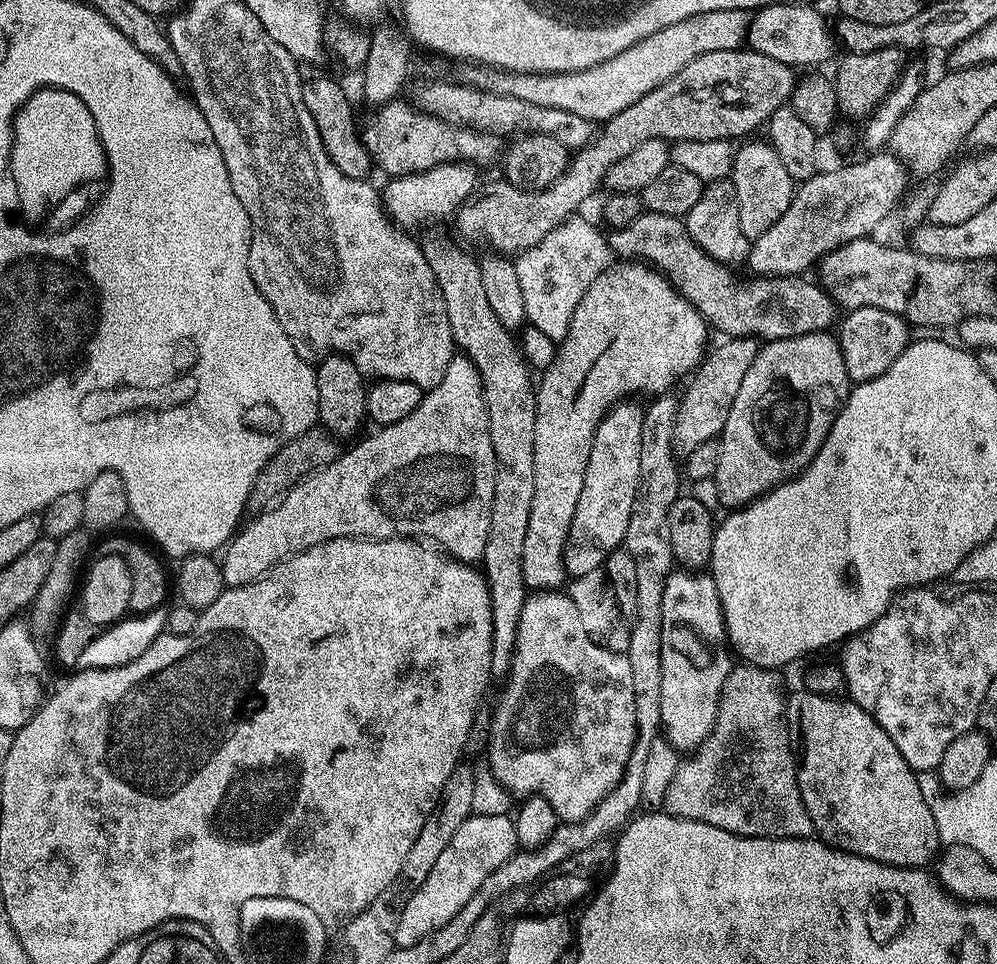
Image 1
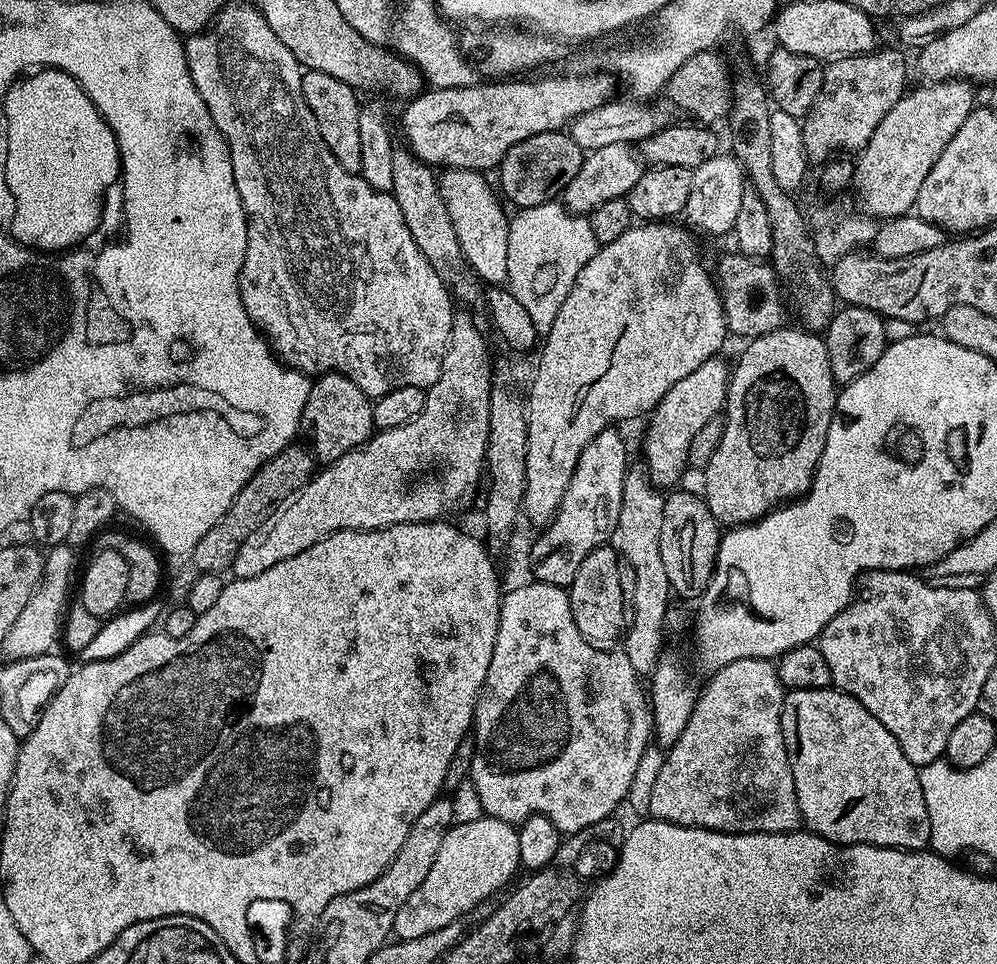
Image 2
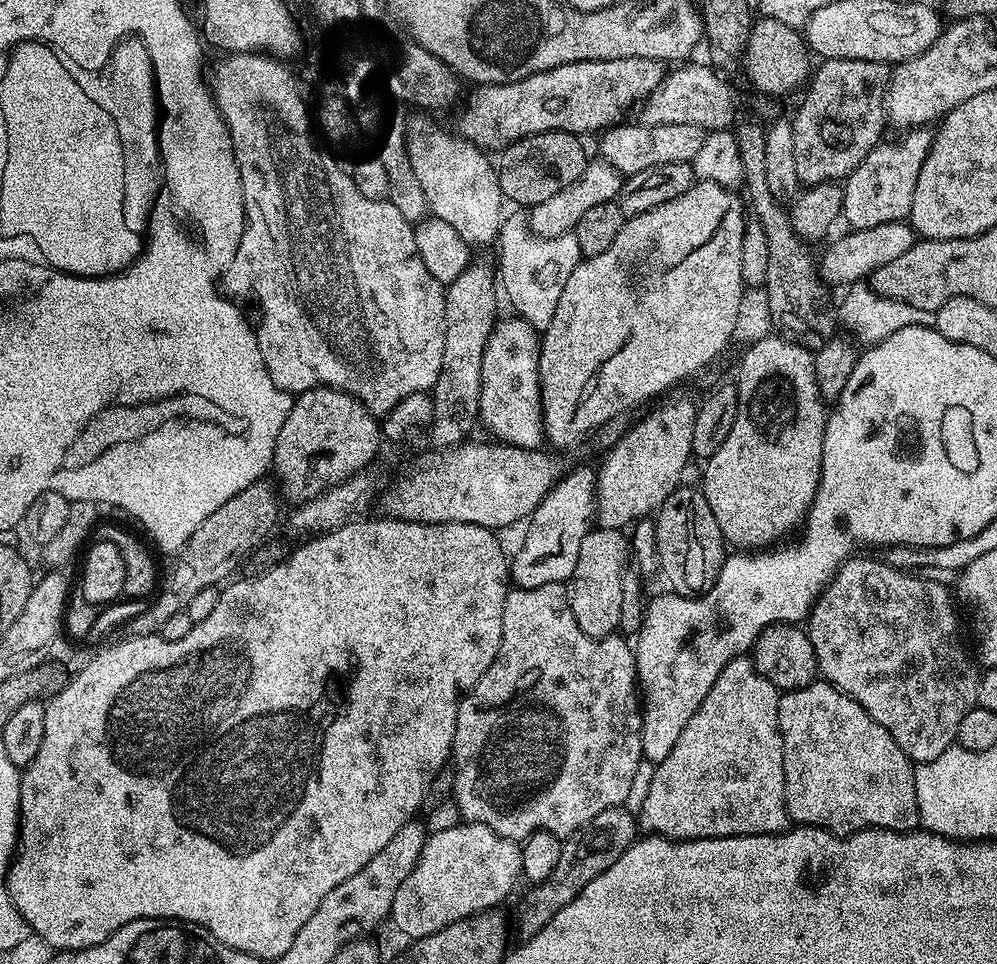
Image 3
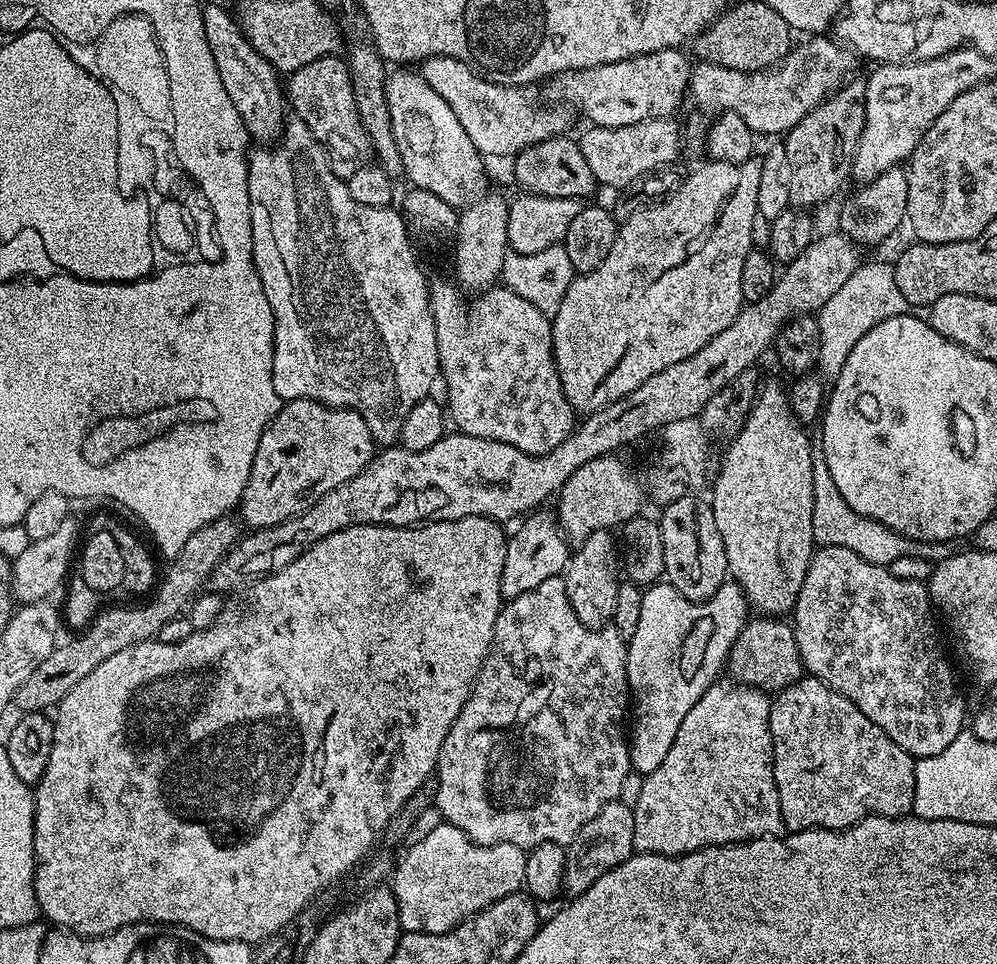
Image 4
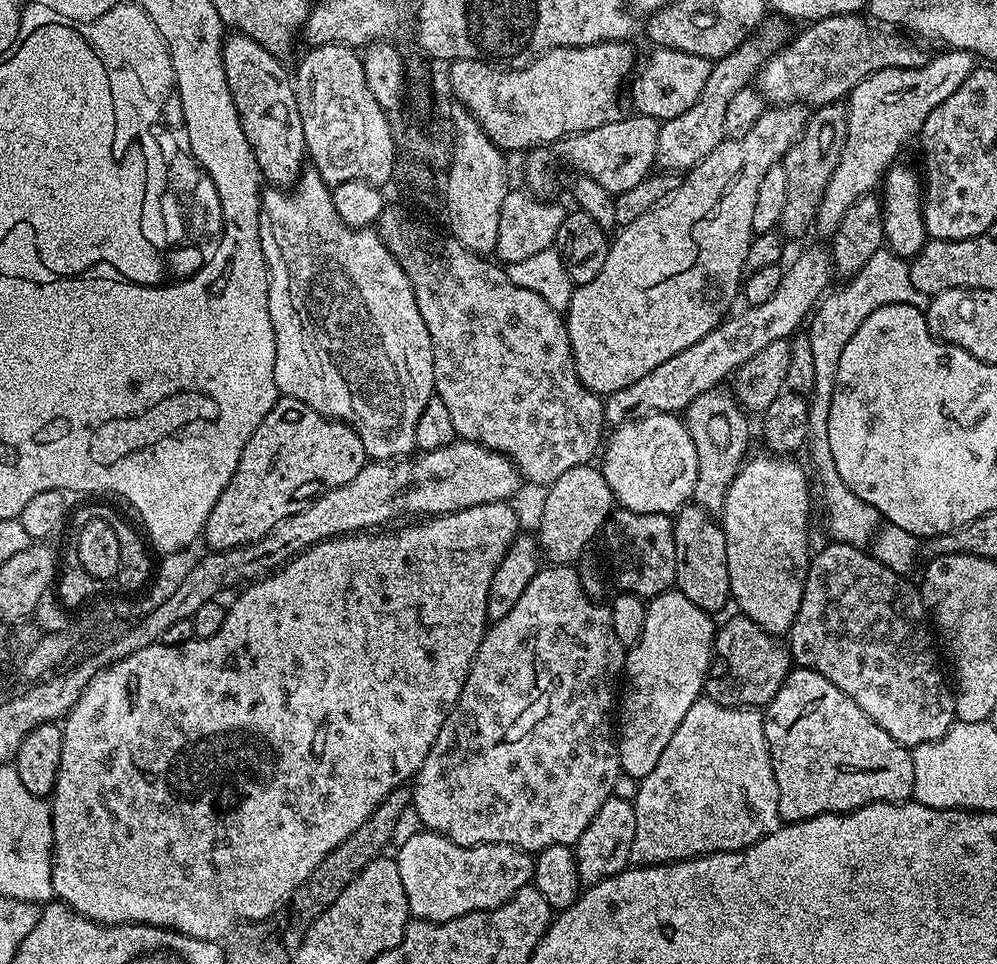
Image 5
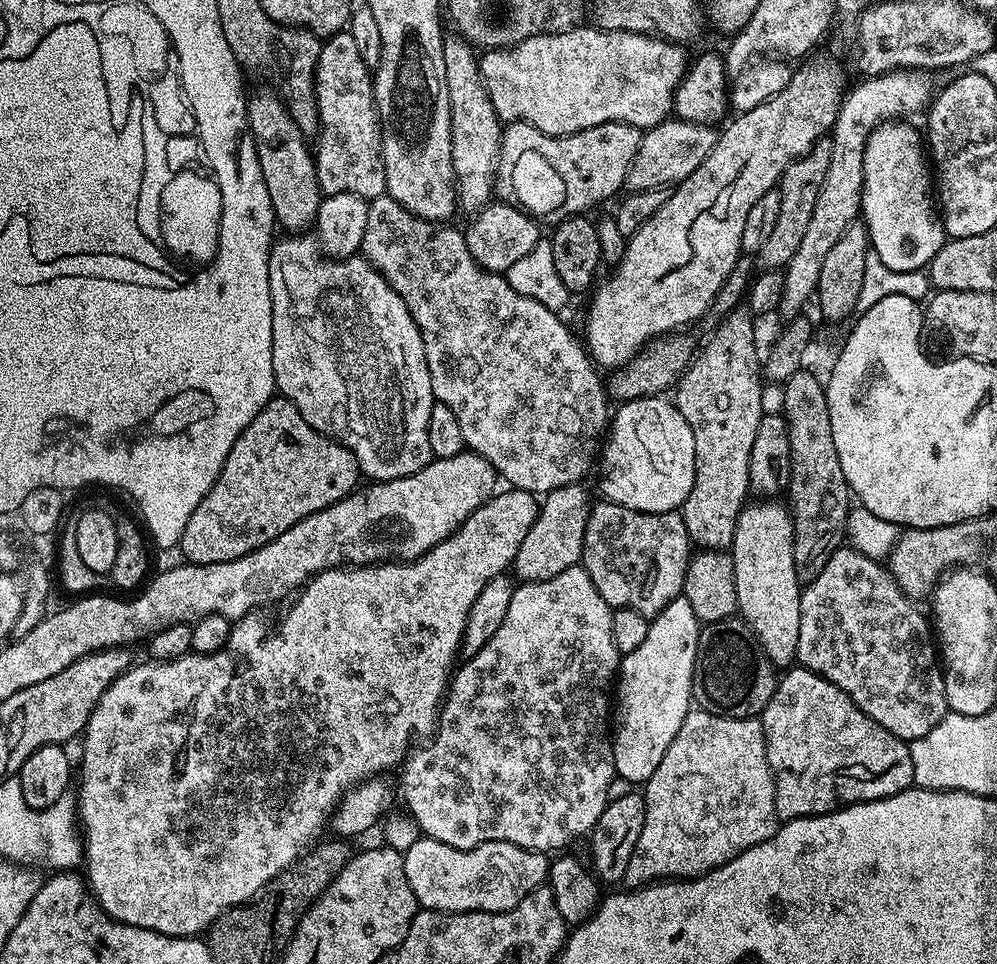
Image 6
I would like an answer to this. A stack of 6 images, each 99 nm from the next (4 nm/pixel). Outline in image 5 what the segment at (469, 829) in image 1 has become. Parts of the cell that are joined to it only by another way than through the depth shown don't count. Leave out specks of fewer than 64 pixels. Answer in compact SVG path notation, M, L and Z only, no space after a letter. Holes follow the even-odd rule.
M419 830L404 840L400 853L394 856L398 874L402 874L402 890L406 890L408 911L417 920L429 920L435 924L462 918L471 912L488 912L502 906L515 892L532 884L533 857L509 844L478 844L475 848L463 848L436 832Z

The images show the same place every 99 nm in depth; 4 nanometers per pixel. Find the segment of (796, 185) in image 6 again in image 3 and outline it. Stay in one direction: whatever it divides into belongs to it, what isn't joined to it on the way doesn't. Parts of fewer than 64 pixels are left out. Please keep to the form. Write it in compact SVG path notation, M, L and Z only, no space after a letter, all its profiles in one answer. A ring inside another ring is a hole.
M854 58L825 59L821 64L821 68L819 65L813 71L806 85L804 101L796 117L790 120L794 130L794 170L804 186L843 181L858 167L862 158L866 158L866 154L881 143L883 136L880 135L886 129L884 93L890 75L889 65Z

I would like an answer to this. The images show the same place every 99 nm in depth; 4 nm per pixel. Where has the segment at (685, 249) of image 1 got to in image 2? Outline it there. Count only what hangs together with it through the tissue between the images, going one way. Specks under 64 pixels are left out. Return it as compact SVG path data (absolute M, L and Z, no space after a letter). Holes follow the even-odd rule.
M739 254L724 256L716 264L714 279L720 290L720 299L724 301L724 317L733 337L755 338L785 327L786 292L771 263Z

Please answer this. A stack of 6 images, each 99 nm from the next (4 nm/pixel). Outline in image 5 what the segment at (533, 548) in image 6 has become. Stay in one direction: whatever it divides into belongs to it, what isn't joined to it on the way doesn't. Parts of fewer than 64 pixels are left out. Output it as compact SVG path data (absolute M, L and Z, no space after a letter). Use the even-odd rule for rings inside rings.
M587 463L574 466L572 470L568 470L566 474L562 474L545 492L548 493L545 494L544 505L540 508L540 532L538 531L539 551L549 565L575 565L577 563L575 560L583 554L584 547L595 536L597 539L601 535L604 524L614 511L614 499L610 486L604 481L601 469L593 466L591 463Z

